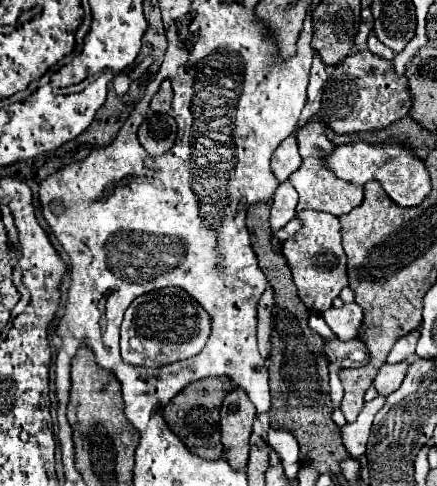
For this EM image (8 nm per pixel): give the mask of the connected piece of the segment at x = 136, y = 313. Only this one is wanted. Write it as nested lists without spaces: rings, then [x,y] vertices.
[[[165,287],[139,295],[125,311],[121,323],[121,357],[137,367],[163,367],[197,355],[209,337],[211,317],[183,289]]]

